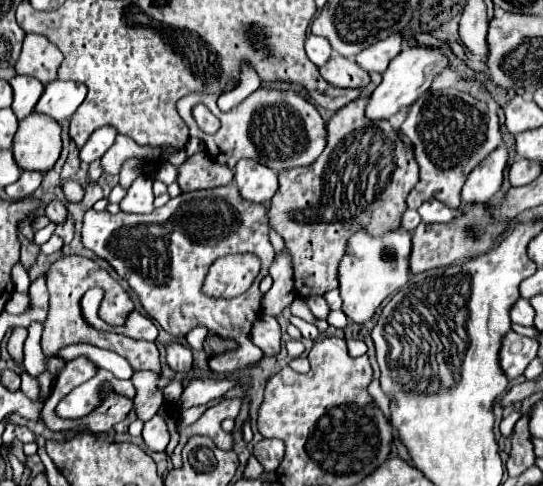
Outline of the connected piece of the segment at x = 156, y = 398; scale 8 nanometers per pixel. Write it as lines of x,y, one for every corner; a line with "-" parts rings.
139,370
133,374
131,382
135,384
135,410
137,410
137,416
139,420
147,422
151,416
157,414
157,410
165,404
163,400
163,392
161,388
157,386
157,380
155,380
155,374
153,372
147,372
147,370

